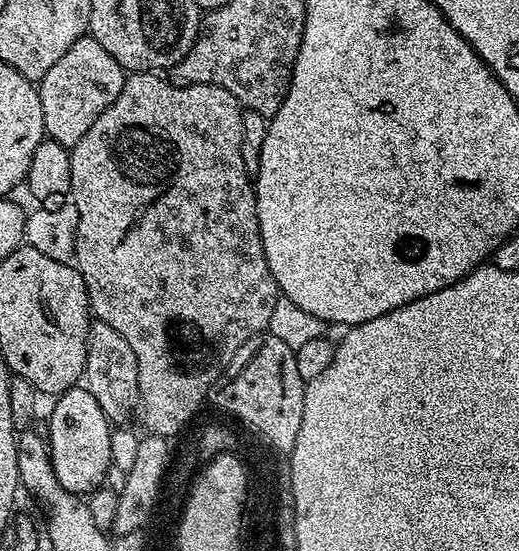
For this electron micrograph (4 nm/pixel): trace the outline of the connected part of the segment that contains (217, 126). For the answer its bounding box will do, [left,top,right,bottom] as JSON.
[69,71,279,415]

